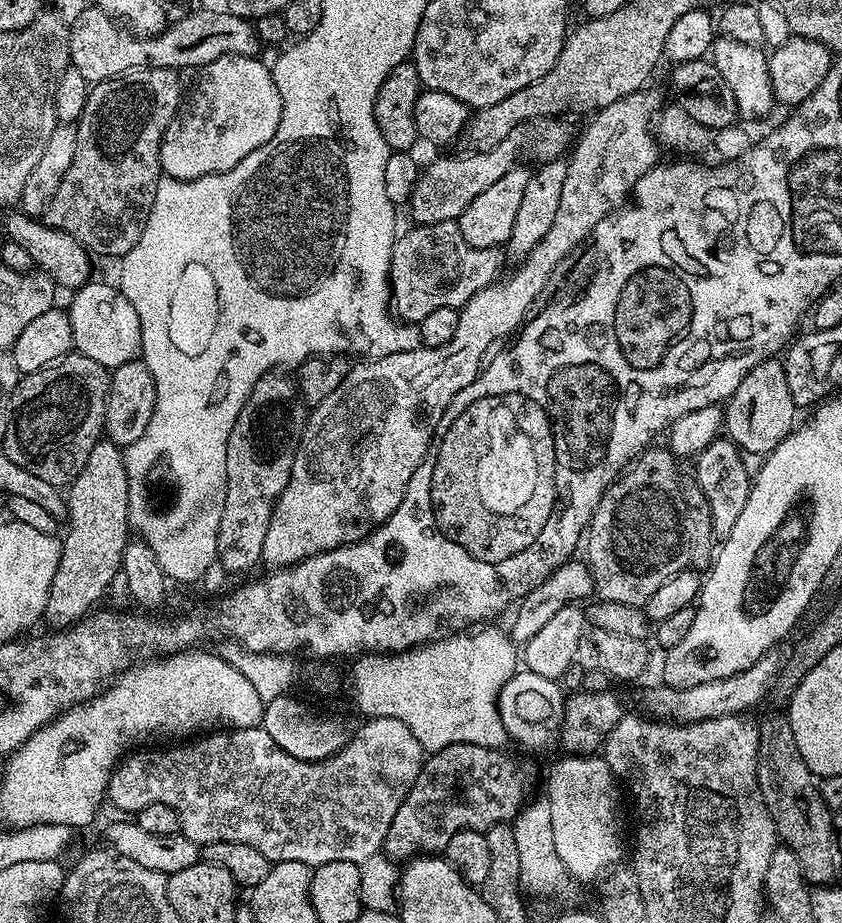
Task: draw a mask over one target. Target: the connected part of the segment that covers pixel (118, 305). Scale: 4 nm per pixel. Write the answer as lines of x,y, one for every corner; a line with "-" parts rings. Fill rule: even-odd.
89,282
75,289
72,305
66,308
70,318
72,343
75,351
86,358
94,358
102,367
113,370
141,355
140,323
134,306
119,287

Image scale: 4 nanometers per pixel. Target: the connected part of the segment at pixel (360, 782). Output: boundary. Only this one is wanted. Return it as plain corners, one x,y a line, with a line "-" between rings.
374,716
365,719
363,723
364,725
356,733
353,731
349,735
348,740
340,750
333,756
326,757
325,760
302,761
292,757
271,740
270,734
266,732
264,727
217,730
211,734
201,735
191,742
180,742
175,746
161,747
164,748
161,752
136,750
127,755
112,772
111,780
108,783
107,799
110,804
122,811
120,812
122,814
135,814
142,810
142,806
150,806
153,802
162,802
162,806
170,806
174,810
174,814
178,814
182,835
190,838
190,842
201,846
214,842
242,842
242,846
254,846
254,850
266,854
266,858
273,862
289,860
290,862
302,862
309,866
325,864
326,862
360,864
366,858
373,856
375,852
383,849
386,830
390,830
390,822
394,822
394,814
398,814
398,806
402,806
406,794
412,789
412,783
418,778
420,768
426,759
424,747
420,745
418,738
414,738
414,734
410,734
410,726
406,726
406,722
398,722
398,718

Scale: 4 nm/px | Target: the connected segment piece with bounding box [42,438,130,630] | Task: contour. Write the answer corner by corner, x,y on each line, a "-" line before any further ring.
101,438
90,450
82,474
67,489
67,524
68,537
62,540
60,561
54,570
54,582
50,582
42,617
52,630
67,630
89,615
121,571
124,548
130,539
128,479
122,448
107,438

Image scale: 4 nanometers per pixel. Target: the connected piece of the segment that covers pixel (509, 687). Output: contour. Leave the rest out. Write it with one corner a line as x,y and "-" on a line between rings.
527,670
517,671
516,675
502,686
496,705
500,711
500,721
505,737
524,748
548,748
557,743
560,723
564,721
566,693
559,683

